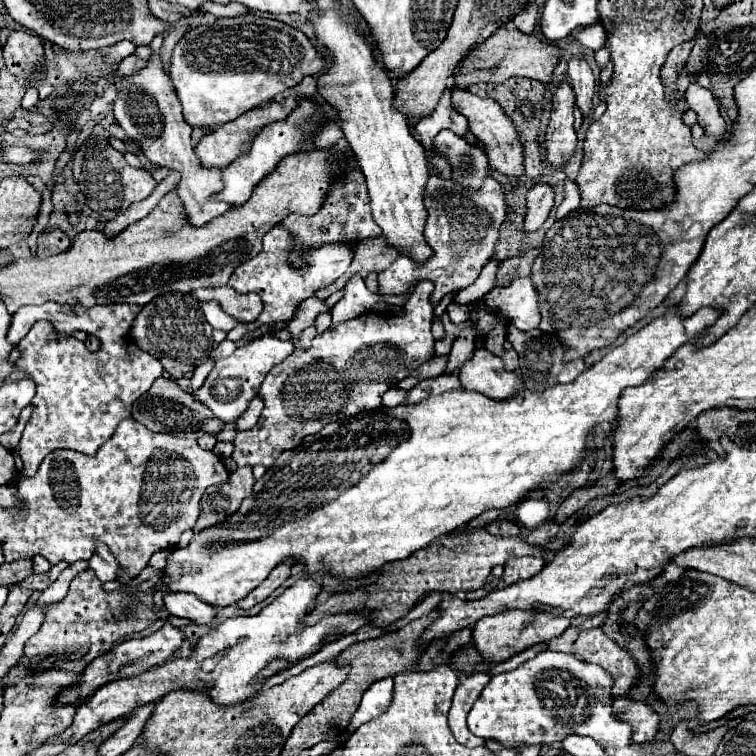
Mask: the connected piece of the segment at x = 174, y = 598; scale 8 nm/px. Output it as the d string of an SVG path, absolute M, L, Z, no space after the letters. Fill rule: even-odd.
M164 594L164 604L170 614L188 618L198 626L210 624L216 618L216 608L206 606L206 602L194 598L194 594Z

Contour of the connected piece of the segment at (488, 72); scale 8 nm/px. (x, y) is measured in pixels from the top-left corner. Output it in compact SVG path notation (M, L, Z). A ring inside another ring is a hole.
M496 30L486 42L478 44L460 66L460 72L454 76L458 88L468 88L474 82L504 82L512 76L526 76L538 82L552 82L552 72L558 64L562 50L550 40L540 40L534 34L524 34L520 30Z

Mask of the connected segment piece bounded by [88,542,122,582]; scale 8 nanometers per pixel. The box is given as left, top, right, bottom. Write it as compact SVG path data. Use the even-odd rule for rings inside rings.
M98 542L96 554L88 560L88 568L94 570L94 574L98 576L100 582L112 582L112 580L116 580L118 570L122 570L116 564L116 558L110 554L110 550L102 546L102 542Z

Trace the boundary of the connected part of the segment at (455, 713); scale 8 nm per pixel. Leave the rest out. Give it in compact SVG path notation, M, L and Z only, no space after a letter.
M458 674L458 686L456 686L452 708L450 708L450 714L448 714L448 724L450 724L454 738L468 748L476 748L476 746L486 744L486 740L474 736L468 730L466 716L468 716L472 704L476 702L476 698L480 696L480 690L488 684L488 680L490 680L488 674L470 674L470 676Z

